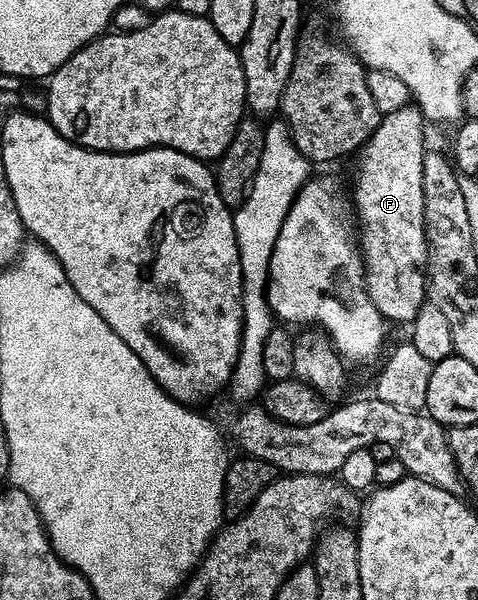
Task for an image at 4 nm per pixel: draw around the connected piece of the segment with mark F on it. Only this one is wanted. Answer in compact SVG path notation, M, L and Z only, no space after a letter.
M409 103L394 112L386 112L381 117L379 126L371 134L371 138L359 150L357 173L353 176L353 204L357 207L357 216L361 219L361 236L359 232L359 247L365 261L365 285L369 288L369 297L386 321L394 320L397 324L412 325L415 314L427 302L427 273L429 270L429 240L425 236L425 211L423 210L423 158L427 151L425 145L425 127L427 121L416 103Z

